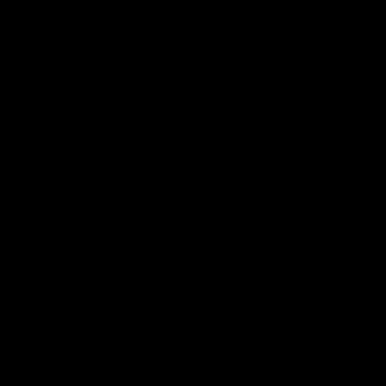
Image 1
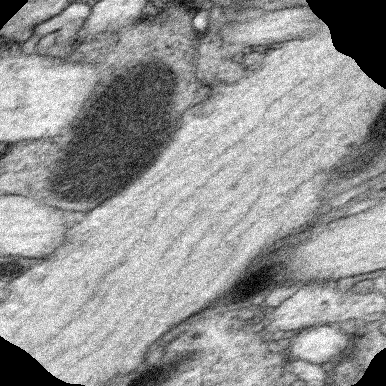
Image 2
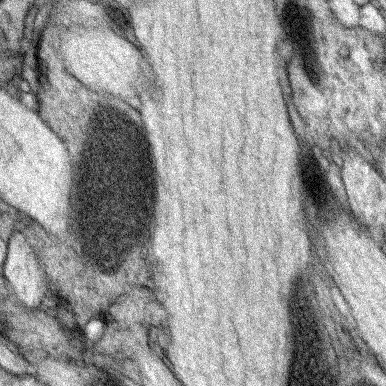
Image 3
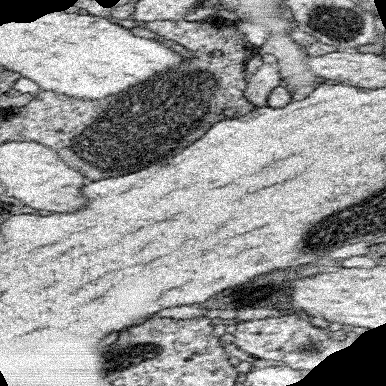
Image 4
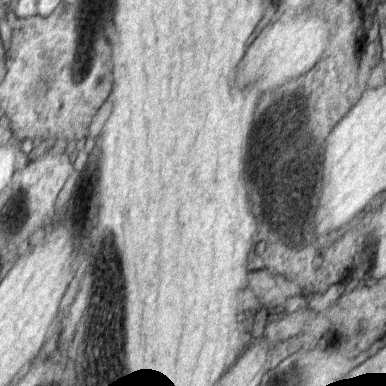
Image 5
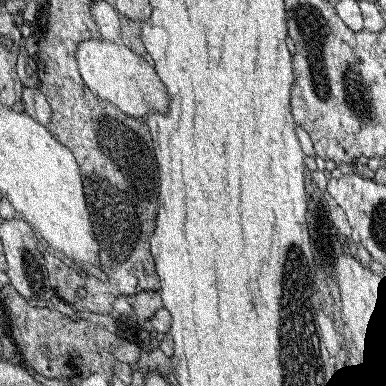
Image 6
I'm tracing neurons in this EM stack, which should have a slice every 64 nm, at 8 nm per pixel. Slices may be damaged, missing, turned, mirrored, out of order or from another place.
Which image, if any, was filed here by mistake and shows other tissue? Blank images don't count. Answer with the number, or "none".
none

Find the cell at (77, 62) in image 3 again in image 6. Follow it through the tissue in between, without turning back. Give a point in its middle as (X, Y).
(114, 73)

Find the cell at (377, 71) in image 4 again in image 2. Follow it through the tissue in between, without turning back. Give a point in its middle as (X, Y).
(283, 25)

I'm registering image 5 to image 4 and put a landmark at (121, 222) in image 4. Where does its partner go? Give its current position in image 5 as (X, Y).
(213, 98)

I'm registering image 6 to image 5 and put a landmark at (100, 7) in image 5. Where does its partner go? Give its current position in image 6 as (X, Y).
(297, 23)

